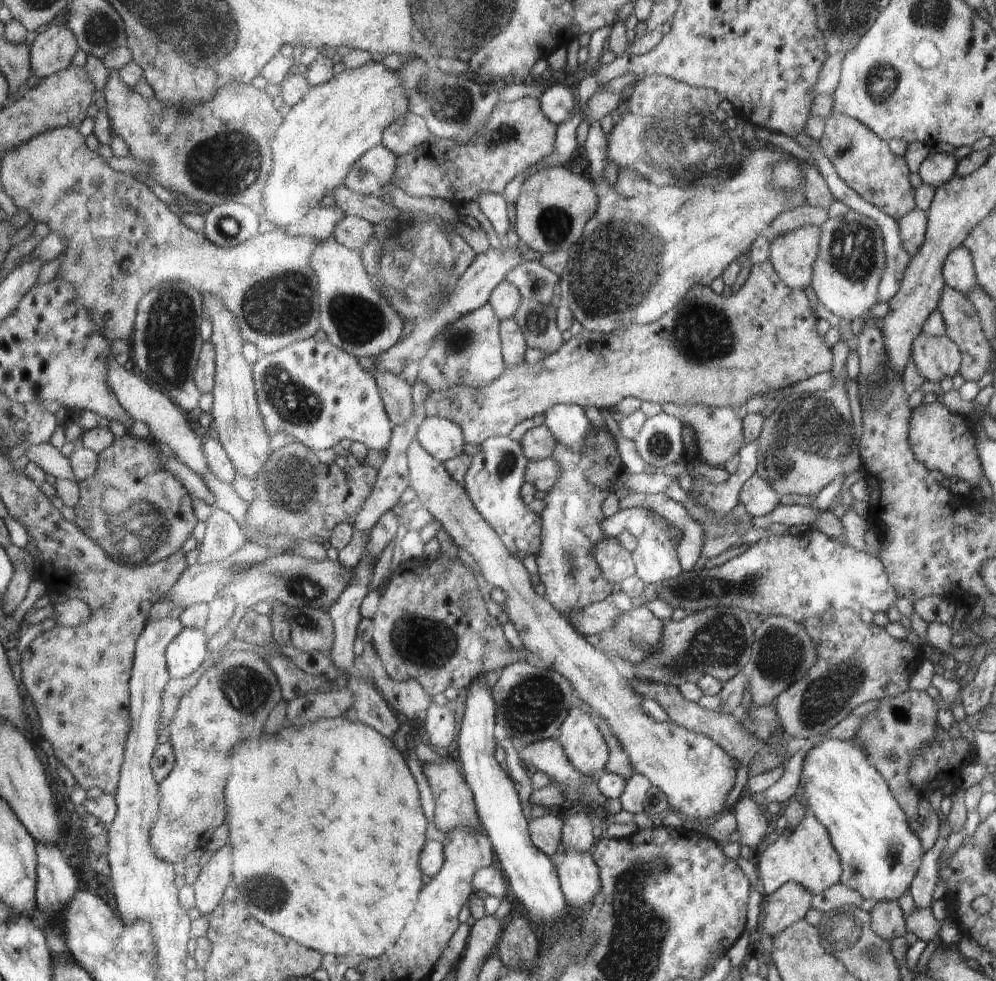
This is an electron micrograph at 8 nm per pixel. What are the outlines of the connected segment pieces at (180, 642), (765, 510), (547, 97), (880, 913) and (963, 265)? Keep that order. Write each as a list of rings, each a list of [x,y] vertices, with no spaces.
[[[185,627],[167,652],[172,678],[186,678],[204,664],[209,656],[208,641],[205,629]]]
[[[754,474],[740,487],[739,502],[744,504],[753,519],[770,514],[780,504],[780,495],[765,480]]]
[[[556,84],[548,87],[539,97],[542,112],[557,126],[579,112],[572,90],[567,85]]]
[[[876,901],[870,914],[874,932],[878,932],[886,940],[906,934],[906,916],[898,901]]]
[[[960,246],[950,252],[944,264],[945,284],[958,289],[966,295],[977,284],[972,255],[969,250]]]

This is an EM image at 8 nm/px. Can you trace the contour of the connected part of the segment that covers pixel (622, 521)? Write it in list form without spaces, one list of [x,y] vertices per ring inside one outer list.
[[[626,507],[603,521],[603,529],[606,529],[611,537],[616,537],[616,532],[626,530],[638,540],[637,546],[631,553],[635,562],[635,574],[645,585],[667,582],[668,579],[678,576],[683,571],[675,551],[679,540],[666,534],[664,526],[664,519],[655,517],[644,507]]]

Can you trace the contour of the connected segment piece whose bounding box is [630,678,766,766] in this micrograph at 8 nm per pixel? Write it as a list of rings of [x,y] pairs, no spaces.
[[[633,678],[630,680],[632,688],[642,696],[649,698],[661,704],[661,707],[668,713],[668,720],[682,728],[689,729],[693,733],[702,733],[716,741],[726,752],[730,753],[738,763],[746,763],[749,766],[752,757],[759,752],[765,743],[760,742],[756,737],[747,733],[742,728],[736,715],[729,715],[722,711],[708,711],[698,706],[698,703],[687,701],[682,698],[677,688],[671,684],[662,684],[659,682],[645,681],[644,679]]]

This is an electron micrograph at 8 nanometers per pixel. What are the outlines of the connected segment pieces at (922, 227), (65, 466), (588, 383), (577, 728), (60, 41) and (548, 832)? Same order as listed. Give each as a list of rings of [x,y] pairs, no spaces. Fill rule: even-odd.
[[[916,206],[897,220],[902,246],[911,258],[917,256],[917,252],[925,243],[928,222],[927,214]]]
[[[26,441],[22,444],[25,445],[30,460],[39,464],[48,474],[54,475],[57,479],[77,480],[71,459],[64,456],[52,442],[32,445]]]
[[[769,260],[753,264],[745,284],[730,296],[714,293],[708,285],[696,286],[690,296],[685,296],[676,307],[653,323],[618,327],[609,333],[584,329],[540,362],[533,365],[522,362],[505,368],[496,380],[484,388],[460,385],[450,389],[432,389],[425,398],[425,414],[449,418],[464,430],[465,442],[481,445],[490,437],[508,437],[510,432],[518,432],[518,424],[534,420],[534,416],[545,414],[558,403],[578,405],[583,409],[587,406],[604,409],[616,407],[626,397],[656,404],[660,400],[678,402],[680,386],[686,386],[687,404],[737,410],[746,406],[751,398],[766,396],[770,390],[779,391],[820,372],[832,370],[832,352],[824,338],[816,332],[816,318],[810,314],[810,305],[804,290],[786,286]],[[762,352],[764,372],[760,364]],[[676,370],[680,386],[670,384],[672,380],[676,382]]]
[[[570,709],[554,740],[560,743],[566,760],[586,777],[598,776],[600,770],[604,770],[608,746],[585,711]]]
[[[45,27],[33,41],[31,59],[34,75],[42,80],[65,71],[74,64],[80,48],[77,36],[70,27]]]
[[[548,813],[530,821],[530,836],[543,853],[552,858],[561,840],[563,820],[557,815]]]

